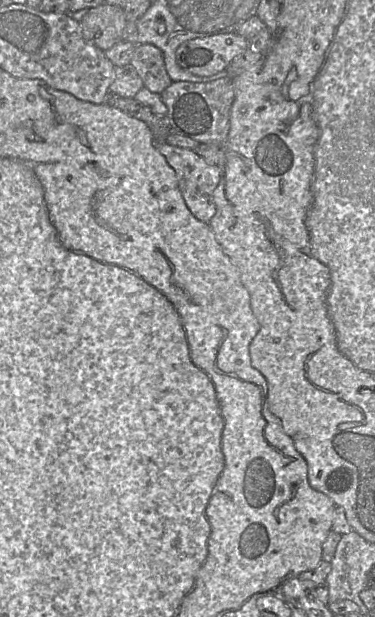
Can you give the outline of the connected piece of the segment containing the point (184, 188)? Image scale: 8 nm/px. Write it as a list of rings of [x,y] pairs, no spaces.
[[[155,143],[157,151],[163,155],[168,165],[175,171],[178,187],[190,212],[199,220],[209,224],[216,212],[214,190],[220,181],[218,165],[209,165],[194,150],[167,143]]]

